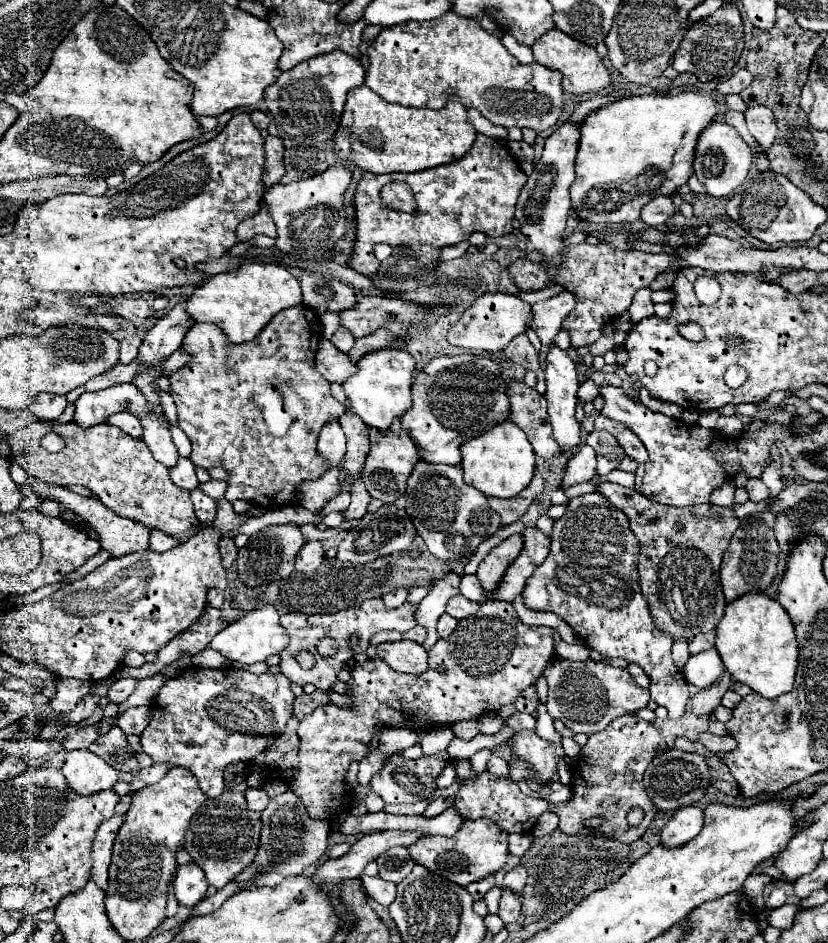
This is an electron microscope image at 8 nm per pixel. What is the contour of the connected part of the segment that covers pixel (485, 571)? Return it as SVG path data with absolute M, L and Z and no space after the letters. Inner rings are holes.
M511 535L503 543L493 547L489 551L489 555L481 561L481 565L477 569L477 577L479 577L485 593L493 593L501 585L501 579L503 579L507 567L517 559L521 547L523 547L523 537Z

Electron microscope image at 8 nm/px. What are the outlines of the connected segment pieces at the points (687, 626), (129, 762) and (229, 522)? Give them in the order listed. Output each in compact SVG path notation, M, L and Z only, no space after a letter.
M609 481L601 483L597 491L613 507L617 507L621 513L627 515L631 531L639 539L639 545L641 545L641 559L637 563L639 583L641 583L641 593L649 605L655 627L663 633L669 633L675 641L693 639L699 633L707 633L715 629L719 619L723 617L723 607L725 607L725 597L723 597L721 581L719 581L719 565L729 545L729 539L733 537L739 525L739 519L735 517L735 513L729 507L719 507L713 503L695 505L695 507L671 507L671 505L653 503L643 493L621 487L617 483L609 483Z
M113 727L109 733L101 735L97 741L93 741L89 751L95 751L101 759L105 759L113 769L117 771L137 771L139 761L137 761L137 751L127 743L127 737L119 727Z
M225 499L217 501L217 505L219 505L219 511L217 511L217 519L213 521L213 527L219 533L223 533L223 531L237 531L243 525L243 521L249 517L247 513L235 513L231 503L225 501Z

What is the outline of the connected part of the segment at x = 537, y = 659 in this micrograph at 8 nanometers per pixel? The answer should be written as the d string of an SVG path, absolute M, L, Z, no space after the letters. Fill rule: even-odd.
M489 600L481 603L481 609L477 615L465 617L459 621L459 627L447 637L439 639L431 651L429 651L429 667L425 673L413 677L395 673L387 663L381 659L369 659L361 665L355 665L351 671L351 699L355 703L355 711L341 709L337 705L319 707L313 713L305 715L305 719L297 727L297 735L301 739L299 745L299 777L289 783L289 789L299 795L299 799L305 803L307 811L313 817L325 817L327 821L335 819L335 815L343 809L343 803L349 805L349 799L343 799L343 793L349 795L345 785L347 767L351 761L363 759L367 751L367 743L373 737L373 725L381 723L387 727L407 727L407 729L423 729L431 723L439 725L453 725L461 719L481 717L483 713L495 711L505 703L511 703L519 697L521 691L525 691L529 685L535 683L535 679L543 673L549 659L553 657L553 629L547 626L527 627L517 619L517 613L510 602L501 600ZM443 665L445 673L439 673L437 667Z

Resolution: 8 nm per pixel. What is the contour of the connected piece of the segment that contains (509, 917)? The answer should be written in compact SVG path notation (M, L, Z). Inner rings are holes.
M503 889L503 897L499 903L499 913L497 913L503 921L503 925L515 923L519 917L519 911L521 911L521 897L513 895L509 889Z

